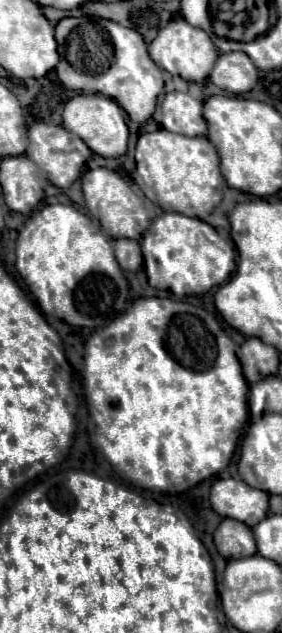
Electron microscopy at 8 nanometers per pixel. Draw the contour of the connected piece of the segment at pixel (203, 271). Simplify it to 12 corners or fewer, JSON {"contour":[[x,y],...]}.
{"contour":[[182,213],[141,239],[148,283],[178,299],[231,276],[234,247]]}

